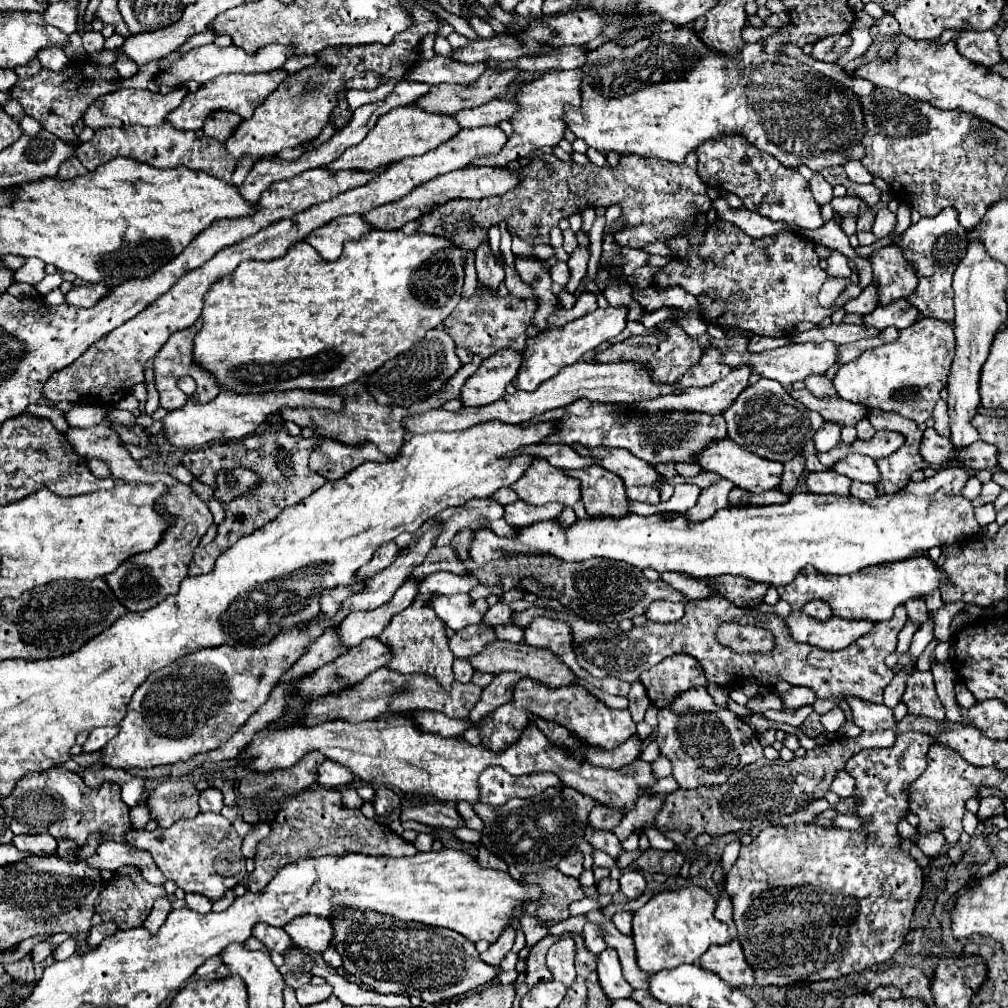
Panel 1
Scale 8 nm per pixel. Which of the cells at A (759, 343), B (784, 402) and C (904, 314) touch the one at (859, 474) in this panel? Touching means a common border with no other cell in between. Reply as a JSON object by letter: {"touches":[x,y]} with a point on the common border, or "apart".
{"A":"apart","B":"apart","C":"apart"}

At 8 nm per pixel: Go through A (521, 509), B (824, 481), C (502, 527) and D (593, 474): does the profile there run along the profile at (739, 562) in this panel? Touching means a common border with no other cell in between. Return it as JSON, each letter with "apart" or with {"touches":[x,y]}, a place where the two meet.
{"A":{"touches":[537,521]},"B":{"touches":[828,494]},"C":{"touches":[504,535]},"D":{"touches":[609,516]}}

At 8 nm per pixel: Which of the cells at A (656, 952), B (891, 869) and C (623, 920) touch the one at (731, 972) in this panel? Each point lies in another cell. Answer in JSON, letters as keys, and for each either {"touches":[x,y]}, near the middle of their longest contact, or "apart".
{"A":{"touches":[714,944]},"B":{"touches":[746,958]},"C":"apart"}

